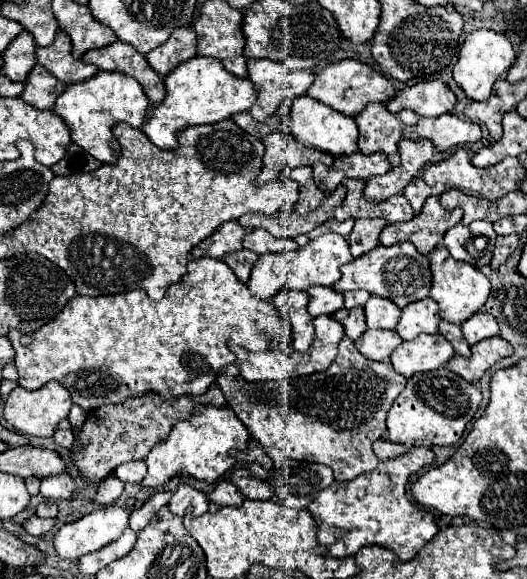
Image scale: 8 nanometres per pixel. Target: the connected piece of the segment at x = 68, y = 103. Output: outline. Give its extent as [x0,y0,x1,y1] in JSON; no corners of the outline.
[53,71,149,163]

